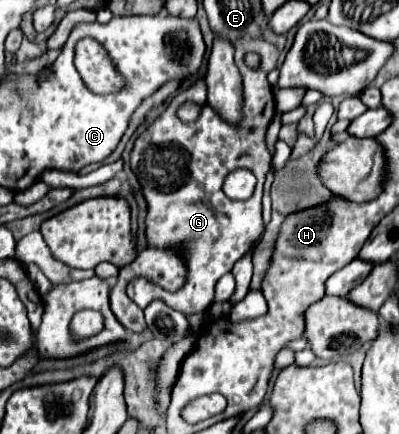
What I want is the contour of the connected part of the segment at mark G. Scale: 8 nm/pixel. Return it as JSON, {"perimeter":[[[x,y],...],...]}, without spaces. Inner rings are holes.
{"perimeter":[[[239,40],[239,44],[235,46],[235,62],[237,62],[237,66],[241,70],[241,76],[243,76],[243,96],[245,96],[245,118],[243,118],[243,124],[239,124],[235,128],[223,124],[223,120],[219,120],[217,112],[213,108],[209,108],[209,104],[207,104],[205,80],[197,80],[197,82],[193,82],[193,86],[189,86],[187,90],[177,94],[171,100],[169,108],[161,114],[161,118],[157,118],[137,138],[137,142],[133,146],[133,152],[131,152],[131,168],[137,174],[137,178],[141,178],[143,194],[145,194],[145,200],[149,204],[147,232],[145,232],[147,234],[147,242],[149,242],[149,246],[159,246],[159,248],[163,248],[163,244],[183,244],[183,248],[187,248],[187,254],[191,254],[191,256],[187,256],[187,260],[191,260],[189,280],[175,294],[165,292],[161,286],[157,286],[155,282],[149,282],[143,276],[133,278],[133,281],[127,286],[127,296],[139,308],[149,306],[153,300],[161,300],[169,308],[173,308],[173,310],[177,310],[177,312],[181,312],[185,316],[201,314],[201,312],[205,312],[213,304],[217,280],[223,274],[231,272],[231,268],[233,268],[233,264],[237,260],[241,260],[245,254],[255,250],[257,240],[265,232],[263,216],[261,216],[261,198],[263,198],[265,174],[267,174],[267,170],[271,166],[271,156],[269,156],[269,150],[265,146],[265,132],[267,132],[267,126],[271,124],[271,120],[275,116],[275,98],[273,98],[271,84],[267,82],[267,74],[277,66],[277,60],[279,60],[279,50],[271,42],[265,42],[265,40]],[[251,52],[259,56],[259,66],[255,66],[255,68],[249,68],[245,64],[245,56],[251,54]],[[185,102],[201,104],[201,114],[199,114],[197,120],[183,122],[177,116],[179,106],[185,104]],[[235,168],[247,168],[257,178],[255,192],[253,192],[253,196],[249,200],[231,200],[221,190],[225,176],[229,172],[233,172]]]}

